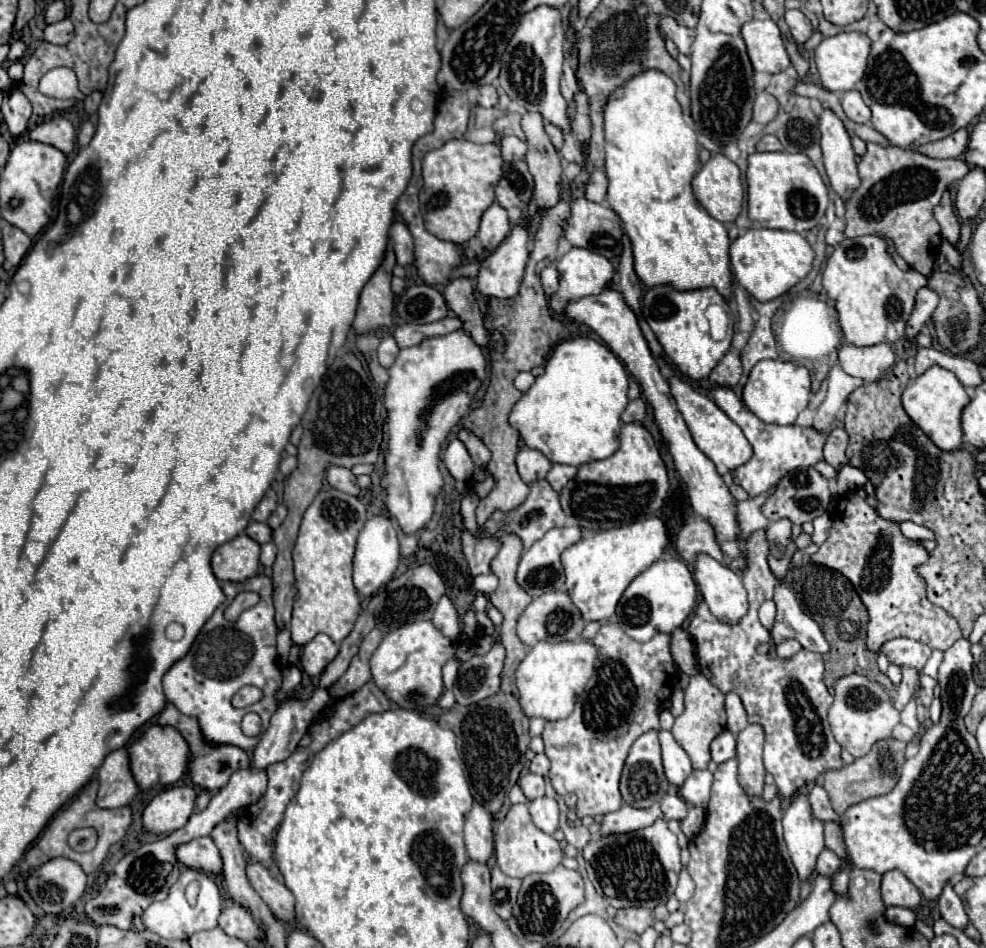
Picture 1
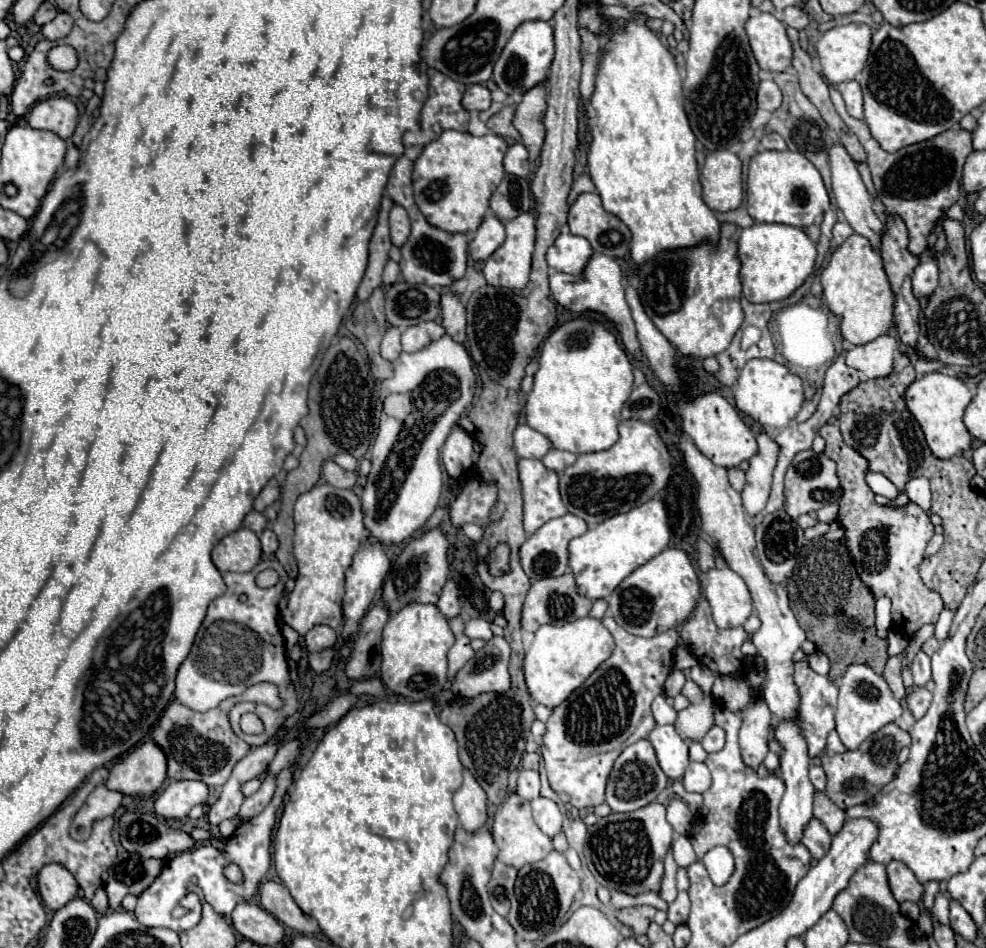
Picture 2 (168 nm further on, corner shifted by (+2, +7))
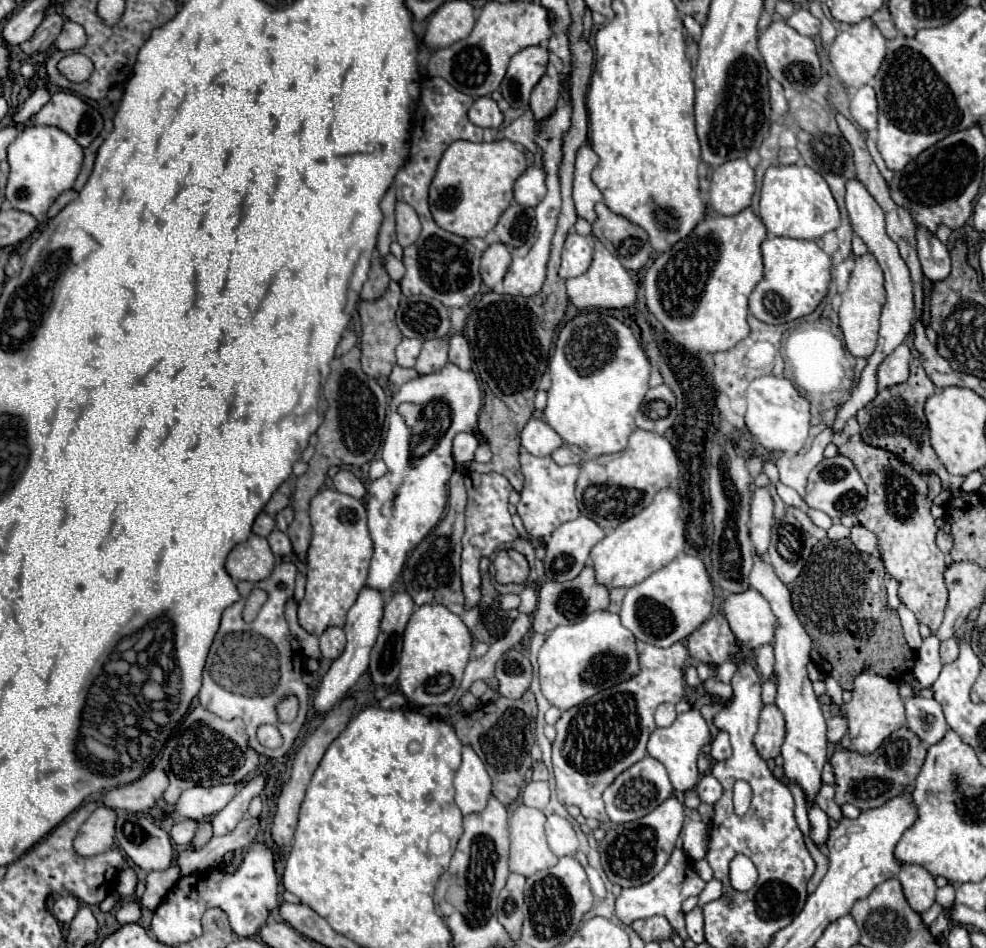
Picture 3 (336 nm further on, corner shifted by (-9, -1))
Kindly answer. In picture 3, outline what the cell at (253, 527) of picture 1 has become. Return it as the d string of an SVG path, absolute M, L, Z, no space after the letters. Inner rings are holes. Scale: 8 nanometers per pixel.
M261 511L253 523L253 533L255 535L261 535L261 537L267 537L271 531L275 529L275 519L271 515L267 515L265 511Z

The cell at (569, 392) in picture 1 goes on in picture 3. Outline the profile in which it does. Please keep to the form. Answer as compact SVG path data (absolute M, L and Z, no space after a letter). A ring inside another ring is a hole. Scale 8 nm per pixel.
M599 311L579 313L559 331L555 353L549 361L549 375L553 383L547 391L549 399L543 411L545 421L561 435L565 443L577 445L593 457L623 451L629 435L635 431L635 413L639 411L649 389L649 373L649 359L625 323Z

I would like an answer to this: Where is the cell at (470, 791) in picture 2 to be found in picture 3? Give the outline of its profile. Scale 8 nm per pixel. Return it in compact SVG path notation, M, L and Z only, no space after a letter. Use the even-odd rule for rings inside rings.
M463 745L463 761L453 785L455 803L463 815L483 811L491 795L491 777L471 745Z

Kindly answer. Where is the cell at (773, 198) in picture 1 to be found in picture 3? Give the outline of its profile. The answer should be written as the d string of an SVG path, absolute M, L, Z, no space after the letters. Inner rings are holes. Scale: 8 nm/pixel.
M781 165L767 169L761 187L759 215L767 231L777 237L817 241L825 233L839 227L839 209L831 189L827 187L825 179L807 165Z

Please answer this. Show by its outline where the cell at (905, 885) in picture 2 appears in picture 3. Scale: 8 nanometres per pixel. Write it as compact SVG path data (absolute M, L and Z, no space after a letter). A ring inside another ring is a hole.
M903 865L899 871L899 881L903 885L905 897L913 911L925 913L935 903L935 879L933 875L921 865Z

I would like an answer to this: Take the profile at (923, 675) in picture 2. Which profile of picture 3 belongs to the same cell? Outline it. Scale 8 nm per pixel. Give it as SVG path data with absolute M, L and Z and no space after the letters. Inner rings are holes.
M931 633L929 637L923 639L923 645L917 651L913 675L921 687L931 687L935 683L935 679L939 677L939 671L941 671L939 643L941 643L939 637L935 633Z

